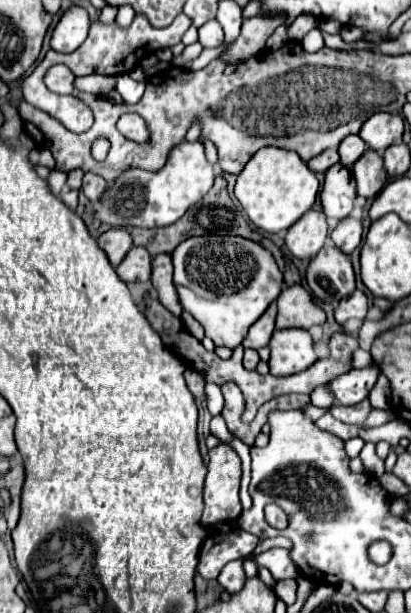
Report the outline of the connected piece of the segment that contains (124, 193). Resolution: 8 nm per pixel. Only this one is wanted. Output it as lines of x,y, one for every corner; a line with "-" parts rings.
180,142
168,154
168,162
158,172
144,172
140,168
128,168
124,176
112,180
114,186
104,190
100,202
94,210
94,218
112,228
158,228
174,224
192,204
200,202
204,194
212,188
214,170
204,156
202,142

